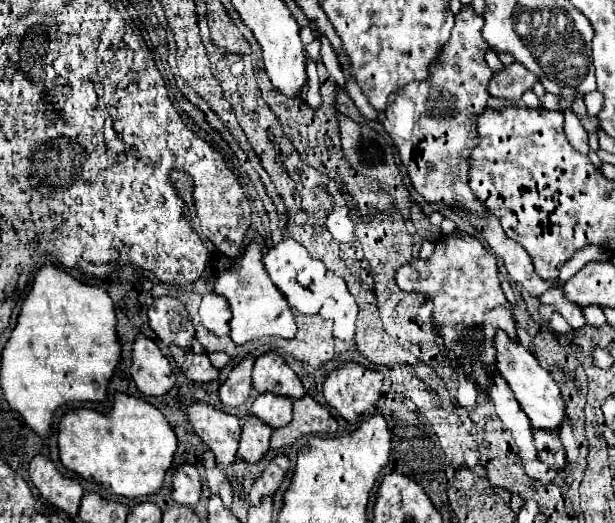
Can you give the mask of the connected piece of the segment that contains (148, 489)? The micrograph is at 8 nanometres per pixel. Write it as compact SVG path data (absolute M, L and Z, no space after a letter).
M114 393L112 409L108 413L86 407L66 411L58 423L58 449L62 465L74 471L78 477L110 487L114 495L142 497L160 491L164 473L170 467L172 455L176 451L176 435L170 429L166 417L152 403L126 393Z

